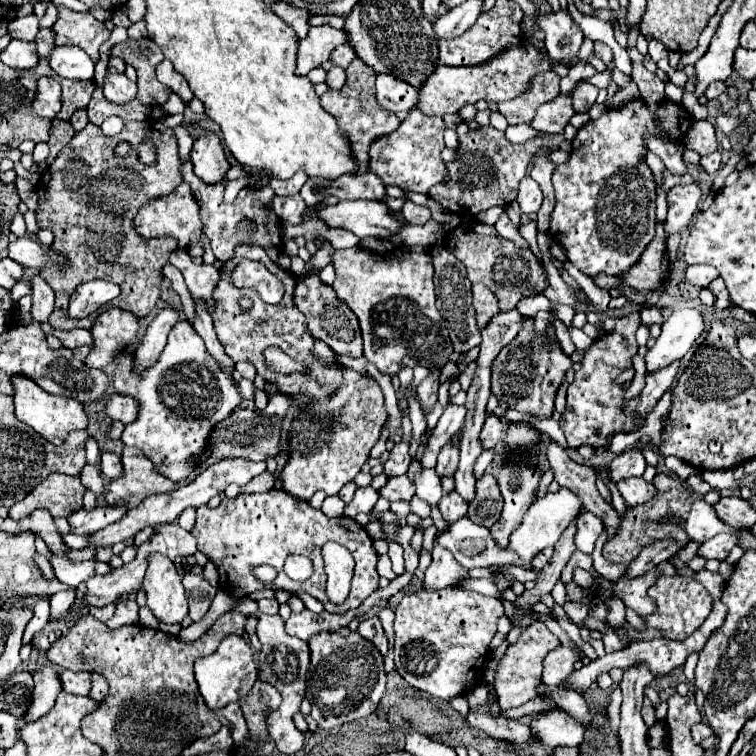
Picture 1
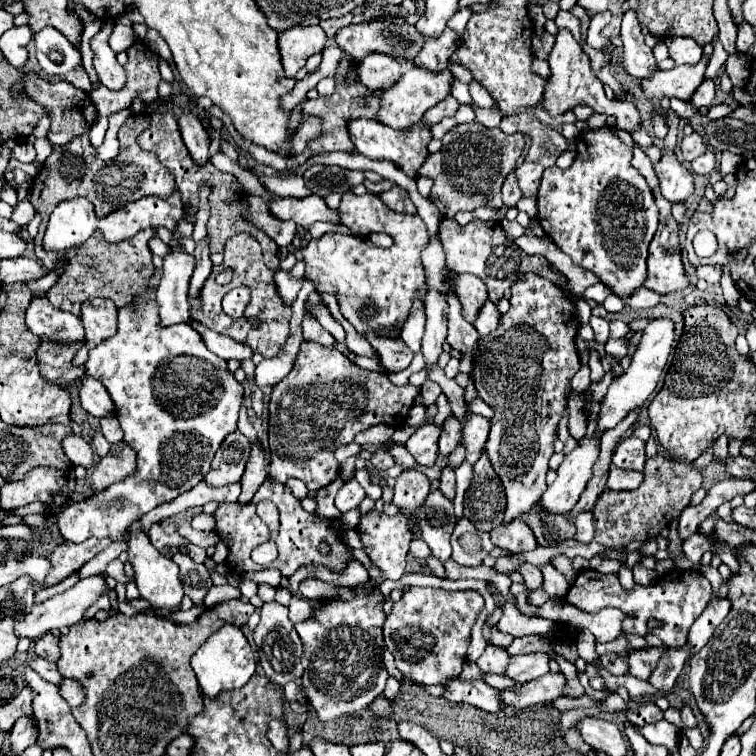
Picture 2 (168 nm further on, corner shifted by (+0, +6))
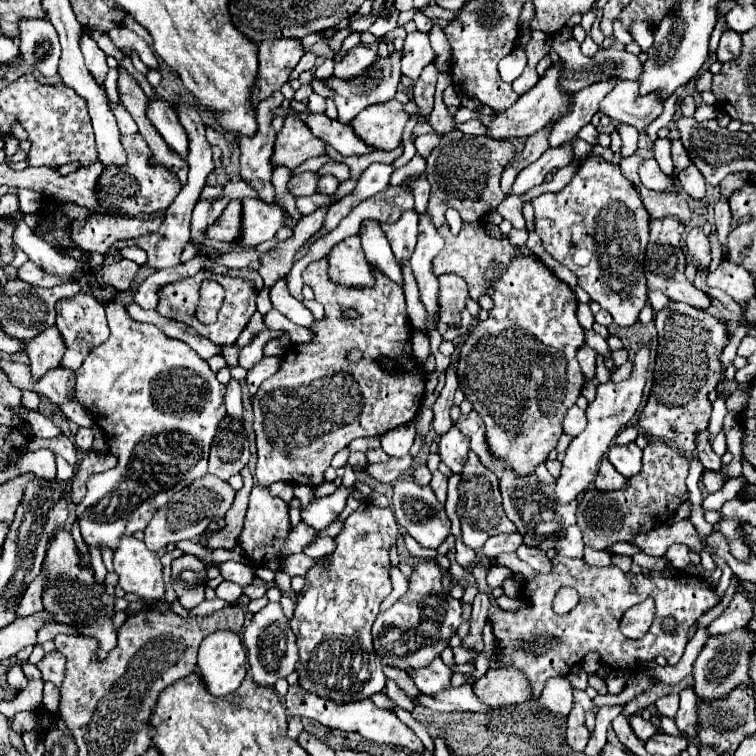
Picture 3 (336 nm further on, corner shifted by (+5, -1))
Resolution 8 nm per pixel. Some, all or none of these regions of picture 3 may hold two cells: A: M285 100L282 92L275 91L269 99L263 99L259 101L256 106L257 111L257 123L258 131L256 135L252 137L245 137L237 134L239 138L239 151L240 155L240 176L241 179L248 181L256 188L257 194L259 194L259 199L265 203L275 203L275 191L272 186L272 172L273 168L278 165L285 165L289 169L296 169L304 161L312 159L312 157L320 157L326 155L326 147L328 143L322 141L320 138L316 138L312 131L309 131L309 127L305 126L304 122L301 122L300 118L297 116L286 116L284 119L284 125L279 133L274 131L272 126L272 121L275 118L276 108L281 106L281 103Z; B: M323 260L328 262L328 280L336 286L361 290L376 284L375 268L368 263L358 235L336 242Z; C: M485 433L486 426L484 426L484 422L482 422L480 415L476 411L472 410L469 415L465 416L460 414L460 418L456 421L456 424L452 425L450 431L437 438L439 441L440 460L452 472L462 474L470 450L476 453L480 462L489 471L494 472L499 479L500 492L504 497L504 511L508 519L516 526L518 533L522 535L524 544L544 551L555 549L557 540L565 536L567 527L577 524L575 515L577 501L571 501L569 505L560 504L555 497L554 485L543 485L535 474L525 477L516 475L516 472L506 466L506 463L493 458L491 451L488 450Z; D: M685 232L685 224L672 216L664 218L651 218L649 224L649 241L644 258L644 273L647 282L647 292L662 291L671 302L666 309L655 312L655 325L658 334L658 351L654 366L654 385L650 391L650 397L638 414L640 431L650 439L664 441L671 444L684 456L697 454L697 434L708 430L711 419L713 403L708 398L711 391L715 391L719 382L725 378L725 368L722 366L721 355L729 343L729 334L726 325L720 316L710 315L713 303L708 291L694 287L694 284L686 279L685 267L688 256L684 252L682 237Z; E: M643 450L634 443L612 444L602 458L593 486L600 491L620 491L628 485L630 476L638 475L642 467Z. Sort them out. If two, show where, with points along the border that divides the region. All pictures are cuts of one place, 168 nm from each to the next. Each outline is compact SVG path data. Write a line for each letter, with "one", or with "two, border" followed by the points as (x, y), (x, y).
A: two, border (277, 133), (272, 143), (271, 164), (273, 167)
B: one
C: two, border (456, 424), (455, 426), (468, 439), (470, 449)
D: two, border (671, 301), (686, 302), (697, 308), (709, 310)
E: two, border (606, 455), (607, 460), (629, 479)

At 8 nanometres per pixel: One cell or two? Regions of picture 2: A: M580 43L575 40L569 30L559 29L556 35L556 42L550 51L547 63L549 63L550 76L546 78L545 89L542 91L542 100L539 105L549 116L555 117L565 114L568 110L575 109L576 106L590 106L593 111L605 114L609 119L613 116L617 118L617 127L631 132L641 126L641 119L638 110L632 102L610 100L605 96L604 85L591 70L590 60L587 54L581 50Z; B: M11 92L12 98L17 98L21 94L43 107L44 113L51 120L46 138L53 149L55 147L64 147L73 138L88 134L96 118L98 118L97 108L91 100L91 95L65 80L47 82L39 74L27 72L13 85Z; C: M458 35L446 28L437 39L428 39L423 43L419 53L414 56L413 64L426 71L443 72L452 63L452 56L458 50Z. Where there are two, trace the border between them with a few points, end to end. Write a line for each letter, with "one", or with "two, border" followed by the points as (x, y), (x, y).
A: one
B: one
C: one

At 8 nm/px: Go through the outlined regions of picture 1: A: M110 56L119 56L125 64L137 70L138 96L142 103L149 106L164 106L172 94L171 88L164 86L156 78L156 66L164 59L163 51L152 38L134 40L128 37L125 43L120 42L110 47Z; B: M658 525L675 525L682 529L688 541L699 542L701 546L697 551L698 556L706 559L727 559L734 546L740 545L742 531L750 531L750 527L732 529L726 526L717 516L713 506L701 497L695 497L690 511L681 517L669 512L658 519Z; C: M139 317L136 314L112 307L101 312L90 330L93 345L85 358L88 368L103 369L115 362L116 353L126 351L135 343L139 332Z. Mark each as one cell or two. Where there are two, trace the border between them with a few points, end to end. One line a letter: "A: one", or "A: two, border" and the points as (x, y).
A: one
B: two, border (737, 530), (734, 532), (716, 533), (701, 544)
C: one

